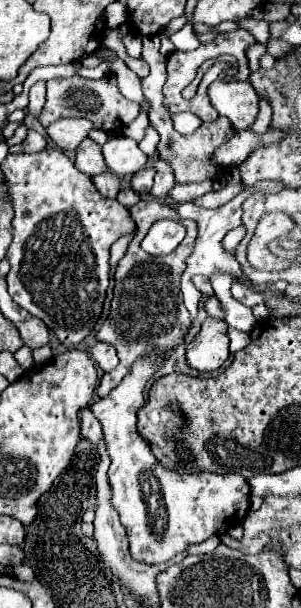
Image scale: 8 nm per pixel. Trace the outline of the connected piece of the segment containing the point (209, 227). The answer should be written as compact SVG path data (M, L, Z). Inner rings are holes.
M260 181L251 189L242 190L230 203L226 203L224 207L220 209L202 209L194 203L182 203L182 205L176 205L176 211L180 213L182 219L192 219L198 223L198 236L194 245L193 252L190 257L186 260L186 269L182 277L192 277L195 275L204 275L204 277L212 277L216 273L226 273L230 275L234 281L238 279L244 279L246 281L246 275L242 273L240 269L240 263L236 261L234 253L228 253L224 247L222 247L222 239L224 235L232 229L232 227L238 227L242 221L240 221L240 215L242 215L242 201L245 201L248 197L255 193L265 193L265 194L276 194L285 189L285 185L280 182L273 181Z

